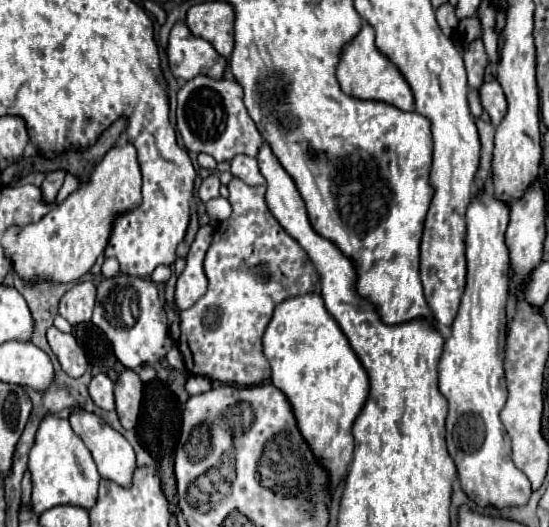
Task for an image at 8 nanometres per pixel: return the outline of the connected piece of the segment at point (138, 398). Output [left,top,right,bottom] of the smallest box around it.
[114,369,142,429]

